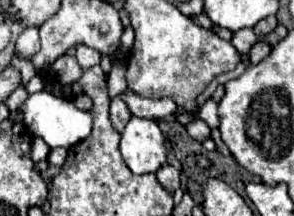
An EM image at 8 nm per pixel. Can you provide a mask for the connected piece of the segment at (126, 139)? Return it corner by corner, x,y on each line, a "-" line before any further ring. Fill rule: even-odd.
131,116
121,134
121,154
133,174
153,174
167,162
165,136
155,120

